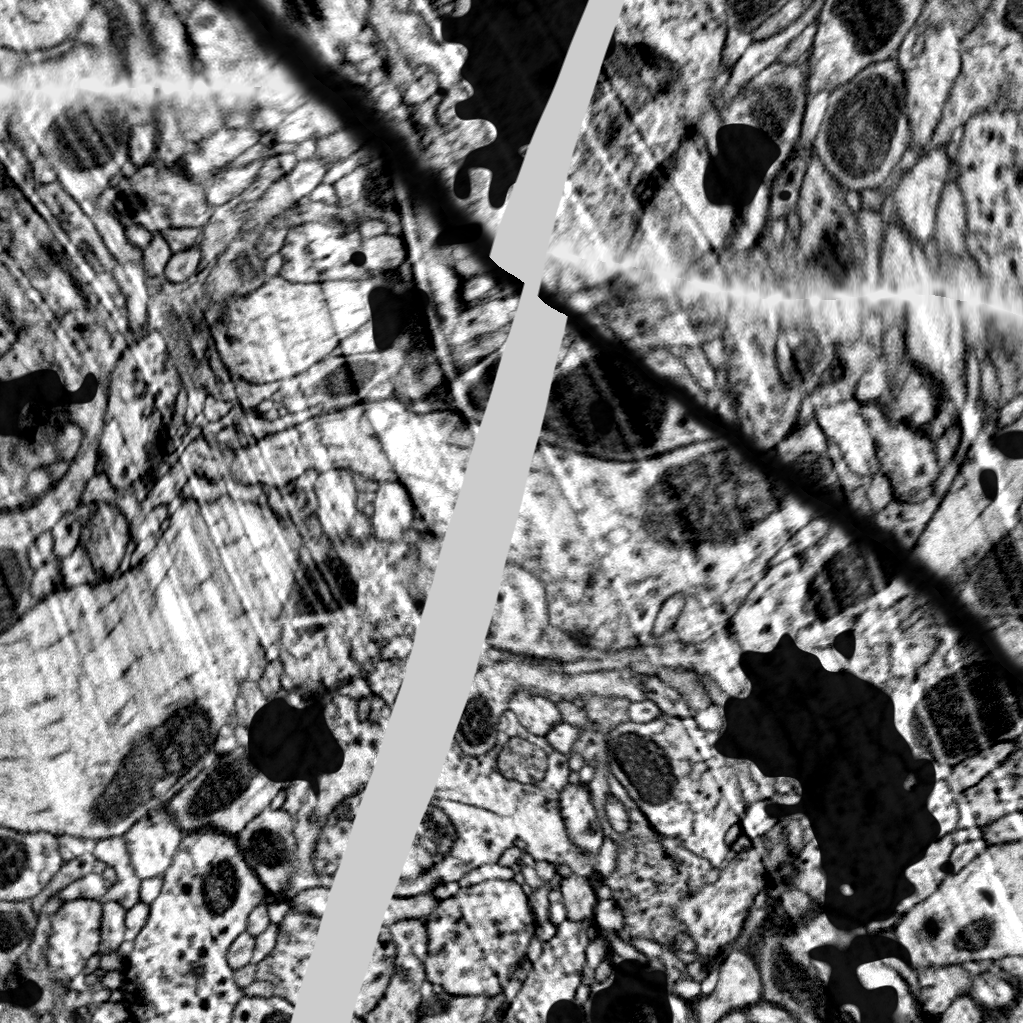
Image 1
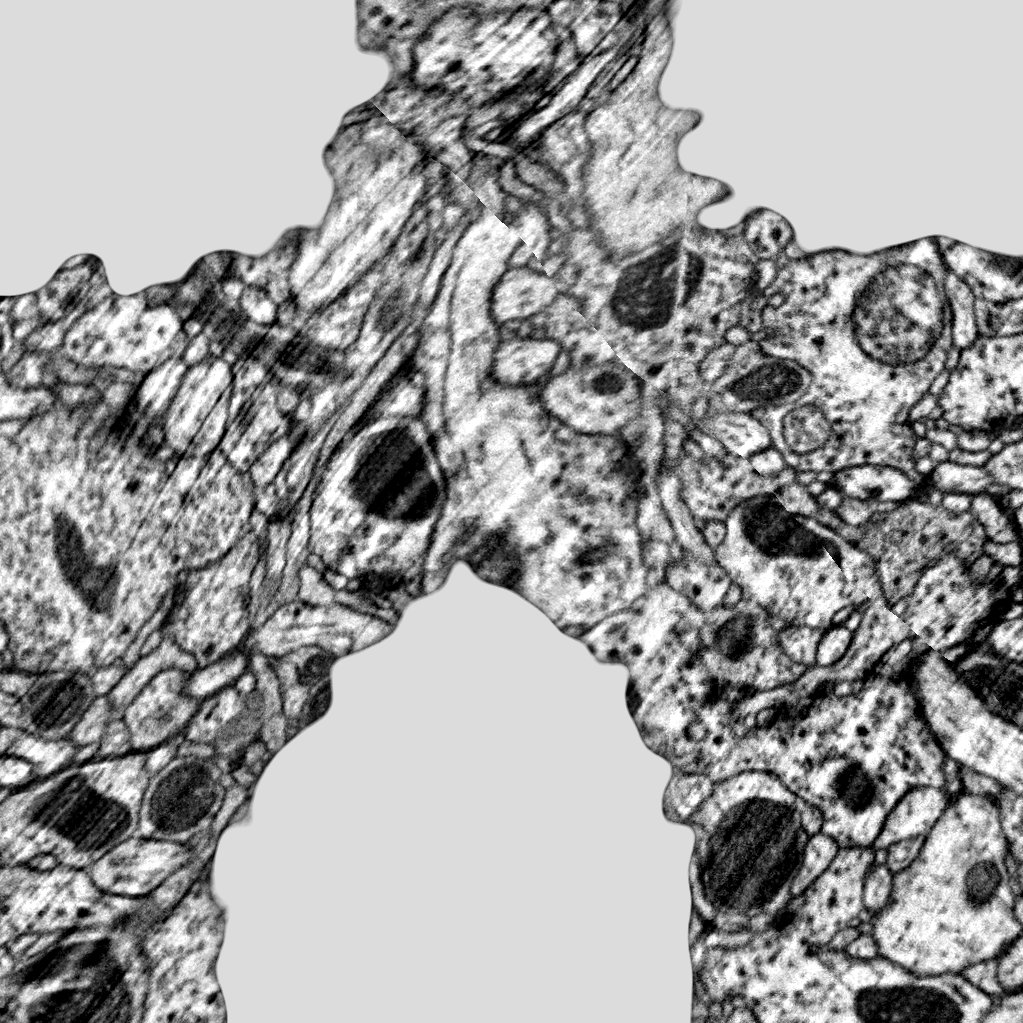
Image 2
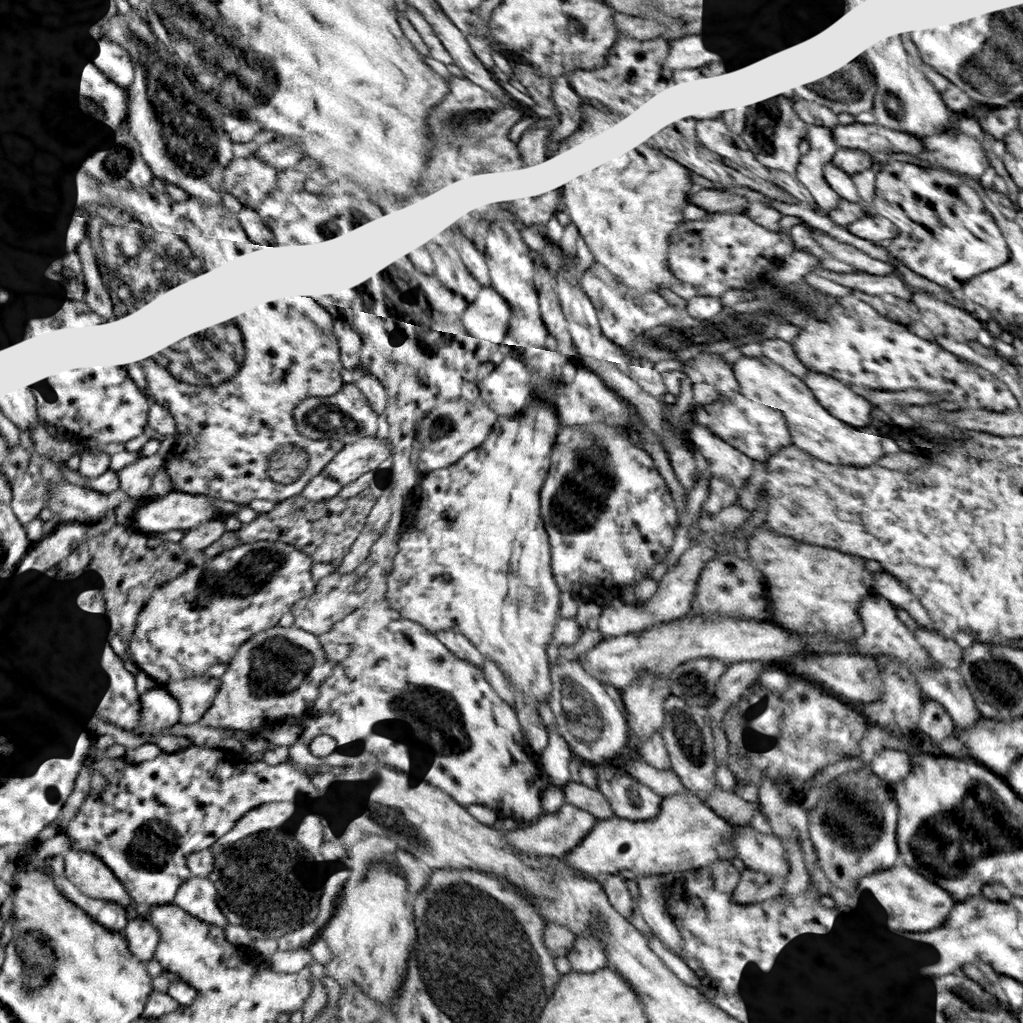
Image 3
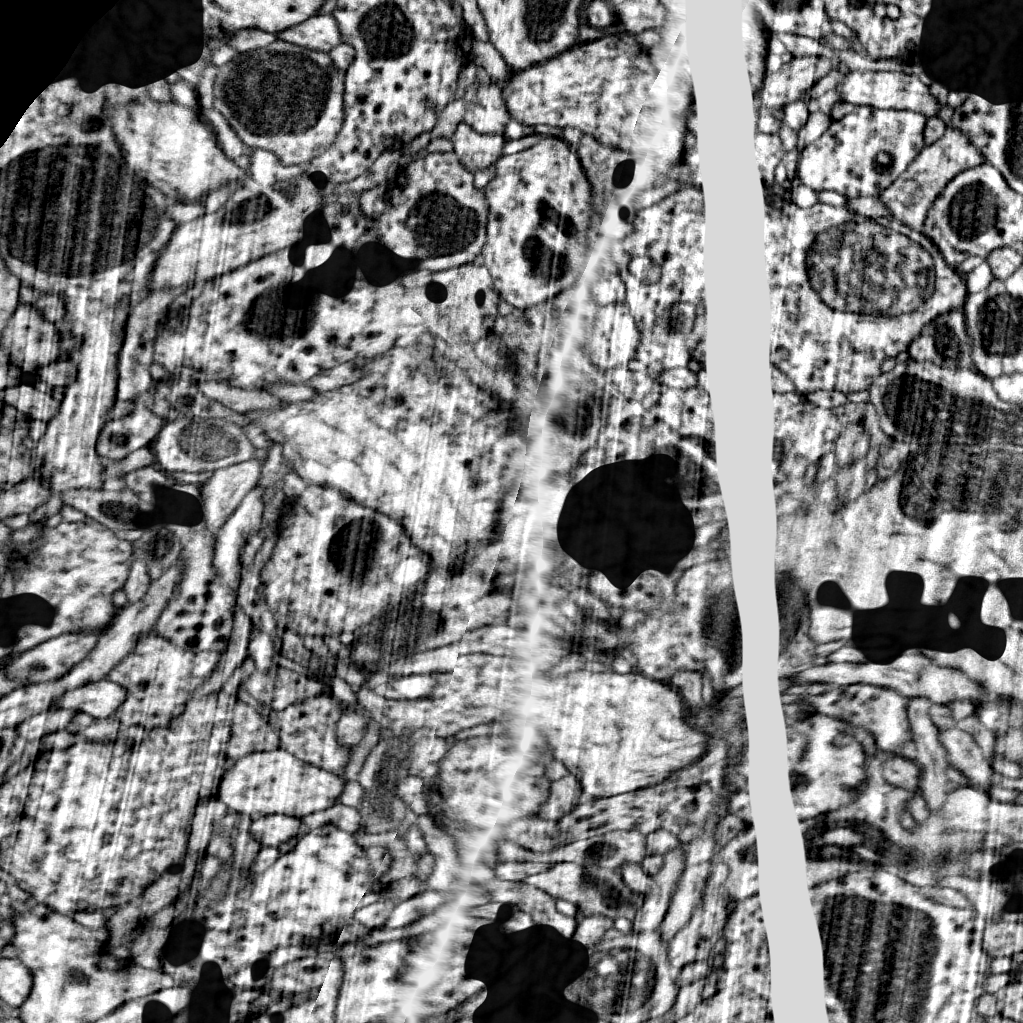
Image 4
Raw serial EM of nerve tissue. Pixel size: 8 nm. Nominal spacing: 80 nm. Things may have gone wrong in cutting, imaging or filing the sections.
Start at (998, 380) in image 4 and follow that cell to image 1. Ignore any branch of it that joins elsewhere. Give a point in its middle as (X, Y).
(154, 843)

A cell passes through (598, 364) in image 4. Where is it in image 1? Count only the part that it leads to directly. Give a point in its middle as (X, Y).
(535, 713)

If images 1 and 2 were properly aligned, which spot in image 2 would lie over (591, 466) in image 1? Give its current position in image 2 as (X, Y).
(446, 467)

